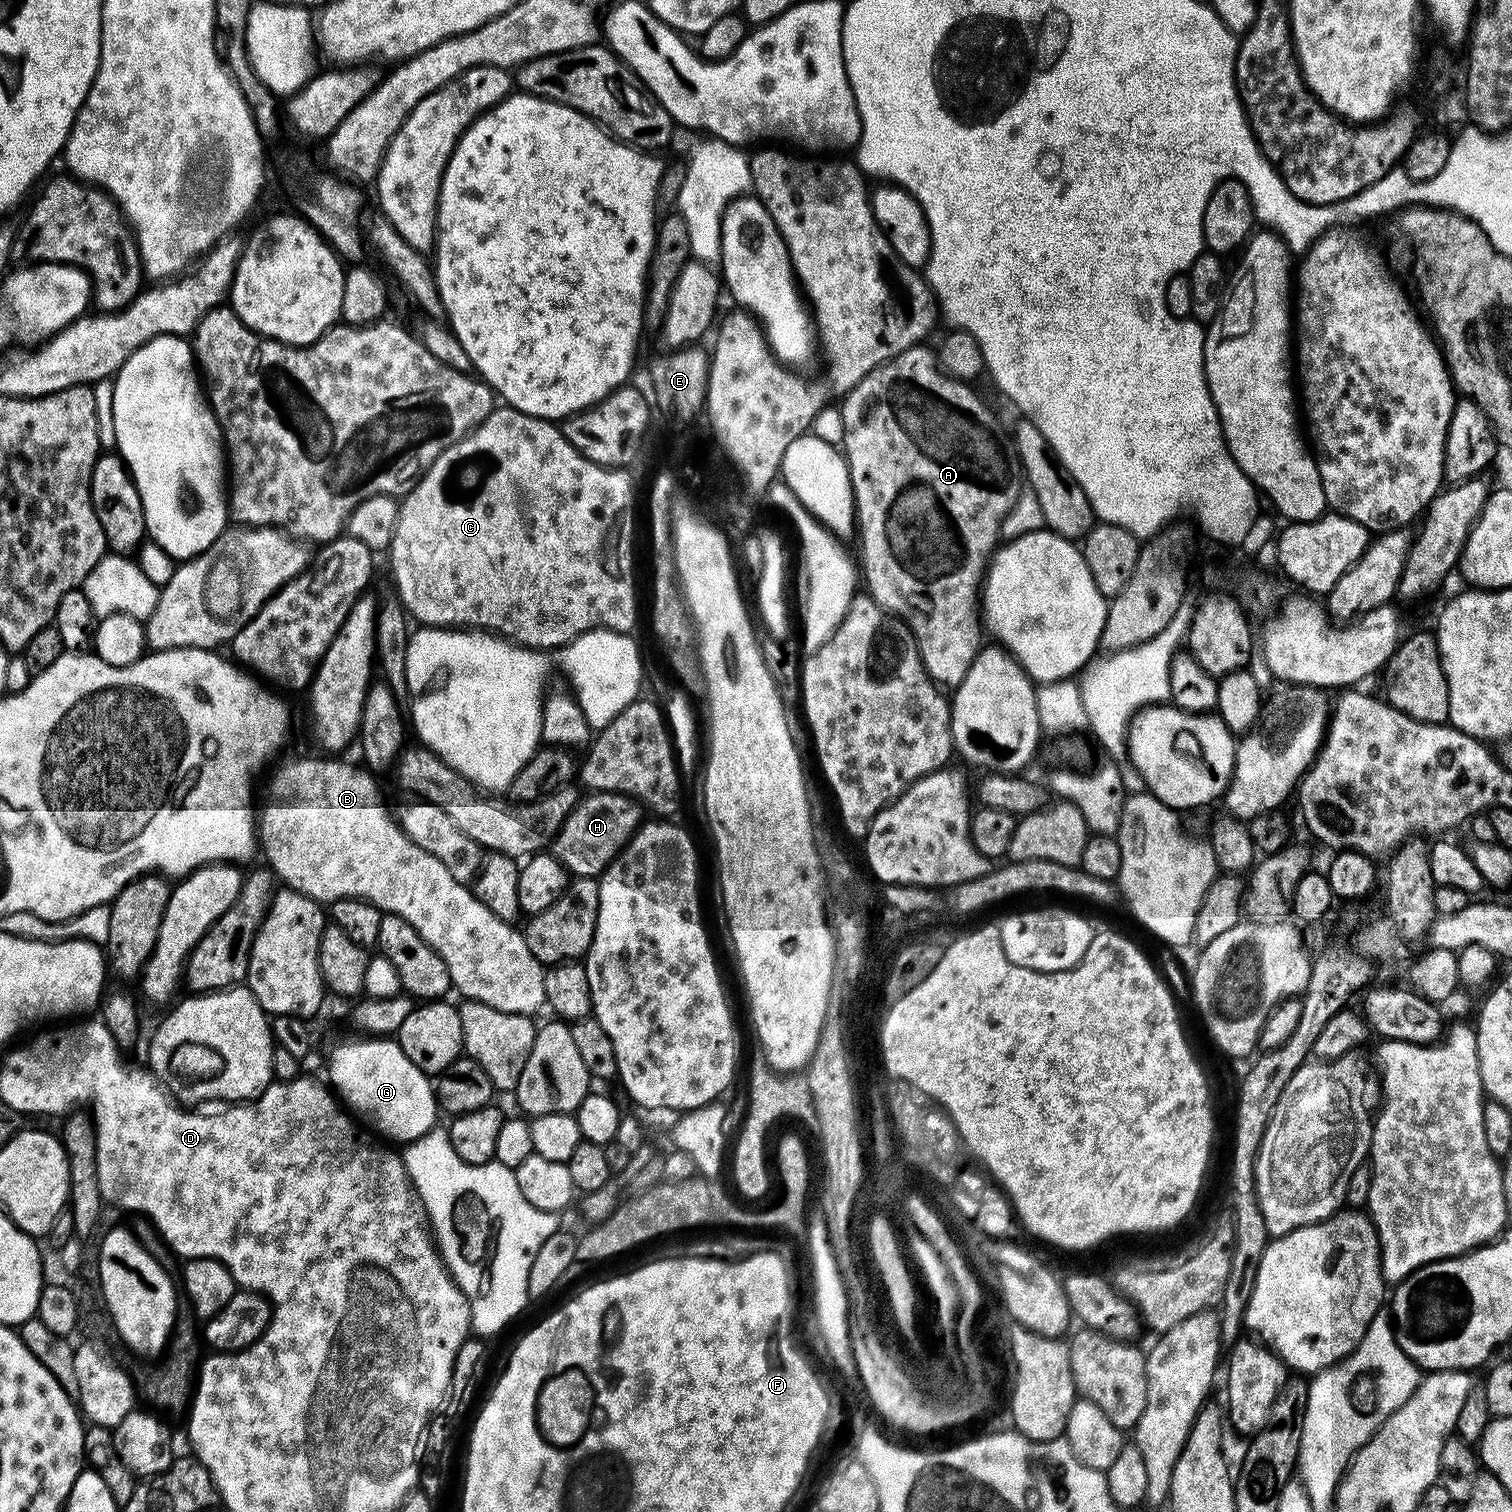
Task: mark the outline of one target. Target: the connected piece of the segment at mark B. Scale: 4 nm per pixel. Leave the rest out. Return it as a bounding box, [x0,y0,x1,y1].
[258,758,546,1017]

